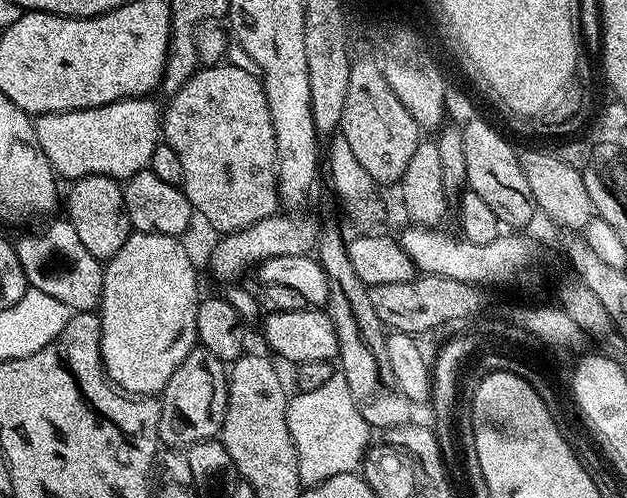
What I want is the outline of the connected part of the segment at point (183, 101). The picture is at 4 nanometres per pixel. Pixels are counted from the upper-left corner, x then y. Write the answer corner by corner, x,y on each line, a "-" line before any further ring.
202,66
183,89
168,100
169,109
167,107
163,113
163,139
179,153
185,178
183,190
194,212
200,218
202,215
217,233
228,233
242,231
278,214
277,142
264,83
250,69
222,66

